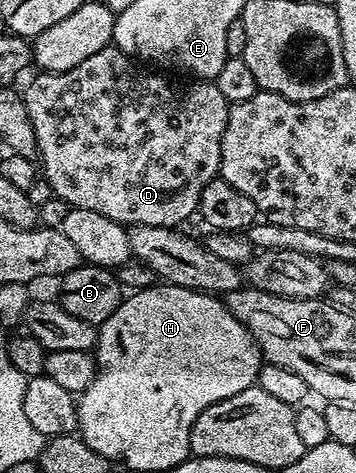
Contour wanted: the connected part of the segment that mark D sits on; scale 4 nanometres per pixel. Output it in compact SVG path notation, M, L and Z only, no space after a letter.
M107 47L96 51L96 55L92 55L89 59L84 59L84 63L72 67L72 71L35 72L35 77L27 83L26 89L21 90L22 102L26 105L28 119L32 123L37 156L42 156L40 169L44 174L44 181L50 184L49 192L53 196L62 198L67 205L75 209L100 211L100 215L108 215L108 219L127 227L135 225L178 227L181 226L181 221L188 220L190 216L193 218L197 214L204 187L219 176L220 143L230 114L230 105L224 99L224 95L220 95L218 86L213 80L194 79L189 82L191 85L181 85L180 82L174 81L170 85L168 78L157 77L154 73L141 73L137 67L139 68L125 51L117 47Z

